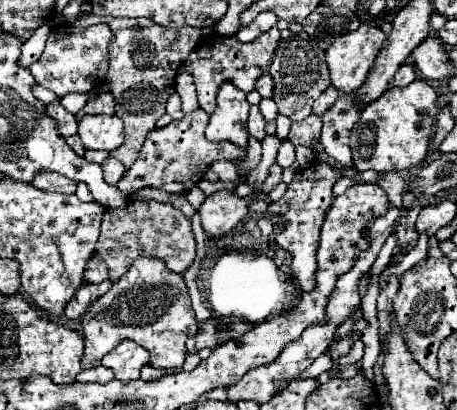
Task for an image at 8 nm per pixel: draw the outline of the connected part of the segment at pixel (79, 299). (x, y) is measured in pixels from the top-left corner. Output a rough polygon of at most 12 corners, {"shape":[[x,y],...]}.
{"shape":[[82,284],[64,310],[66,318],[80,322],[82,314],[112,288]]}

